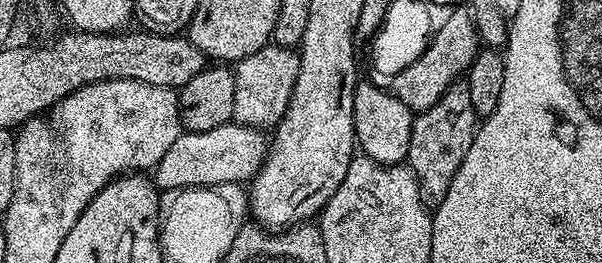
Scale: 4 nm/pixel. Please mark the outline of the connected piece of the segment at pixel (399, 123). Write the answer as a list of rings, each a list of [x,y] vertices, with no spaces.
[[[358,82],[353,94],[353,133],[356,146],[360,154],[374,159],[377,163],[404,164],[409,158],[414,112],[405,99],[397,99],[392,90],[385,88],[384,91],[383,88],[376,87],[381,85],[373,83]]]

